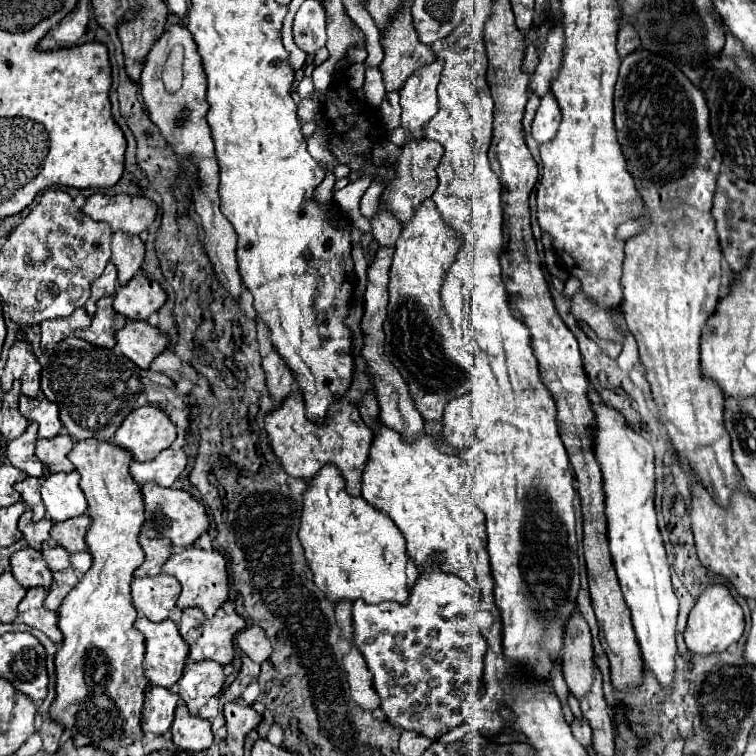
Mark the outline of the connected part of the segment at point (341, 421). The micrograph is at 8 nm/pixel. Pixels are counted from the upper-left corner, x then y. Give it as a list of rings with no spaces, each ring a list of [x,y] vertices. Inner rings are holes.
[[[291,394],[277,410],[267,414],[265,430],[269,434],[269,444],[275,456],[289,476],[313,480],[325,464],[333,464],[345,478],[349,496],[361,496],[361,476],[369,458],[373,432],[361,420],[357,406],[343,398],[339,404],[331,406],[325,424],[313,424],[305,418],[305,402],[301,394]]]

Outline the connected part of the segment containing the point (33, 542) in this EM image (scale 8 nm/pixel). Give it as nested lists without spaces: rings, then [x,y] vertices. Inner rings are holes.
[[[27,510],[23,512],[23,516],[19,518],[19,530],[23,534],[23,538],[27,540],[27,544],[31,548],[37,548],[41,550],[41,544],[49,540],[49,530],[51,530],[51,520],[43,518],[39,522],[33,522],[33,512]]]

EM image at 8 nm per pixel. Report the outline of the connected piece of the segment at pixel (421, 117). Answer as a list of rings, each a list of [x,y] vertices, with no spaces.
[[[441,60],[419,68],[401,90],[401,128],[411,134],[411,140],[423,138],[423,124],[437,112],[437,84],[441,76]]]

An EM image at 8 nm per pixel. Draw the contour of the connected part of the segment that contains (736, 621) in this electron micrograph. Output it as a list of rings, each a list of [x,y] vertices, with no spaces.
[[[711,584],[697,598],[693,610],[689,612],[689,620],[687,620],[687,628],[685,628],[683,636],[685,636],[685,644],[691,652],[711,654],[711,652],[723,652],[733,642],[737,642],[743,636],[743,628],[745,628],[743,610],[731,596],[729,588],[723,584]]]

